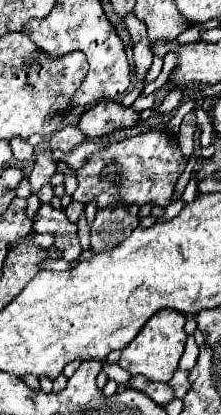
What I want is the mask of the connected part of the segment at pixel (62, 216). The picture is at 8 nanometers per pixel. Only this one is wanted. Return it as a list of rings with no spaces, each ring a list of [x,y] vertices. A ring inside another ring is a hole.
[[[40,205],[40,209],[34,213],[32,231],[34,233],[52,233],[56,237],[54,247],[62,251],[66,261],[76,261],[82,253],[82,247],[78,241],[77,225],[68,221],[68,217],[62,209],[52,209],[50,205]]]

